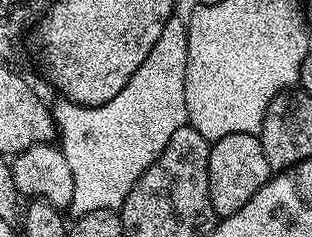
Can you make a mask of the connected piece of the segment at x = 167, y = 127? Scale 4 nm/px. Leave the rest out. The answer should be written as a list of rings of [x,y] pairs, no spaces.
[[[174,16],[167,20],[167,24],[163,28],[159,40],[155,40],[155,48],[151,48],[151,52],[147,56],[147,60],[143,60],[143,64],[139,64],[139,68],[135,72],[135,76],[131,76],[131,80],[127,80],[127,84],[123,88],[123,92],[119,92],[119,96],[115,96],[115,100],[107,100],[107,104],[102,106],[84,106],[83,104],[75,104],[68,100],[58,101],[58,106],[52,107],[53,123],[57,126],[57,138],[63,156],[67,156],[67,165],[71,168],[71,180],[75,180],[75,192],[71,196],[71,204],[68,209],[74,215],[85,214],[86,212],[99,212],[99,208],[107,208],[108,210],[120,211],[121,205],[127,200],[127,196],[131,192],[131,188],[143,176],[143,172],[152,164],[152,162],[160,156],[163,148],[167,144],[167,140],[171,140],[171,136],[175,136],[175,132],[179,132],[179,128],[187,125],[189,117],[187,116],[187,92],[185,91],[185,73],[187,72],[187,36],[189,35],[189,27],[186,19],[180,16]]]

